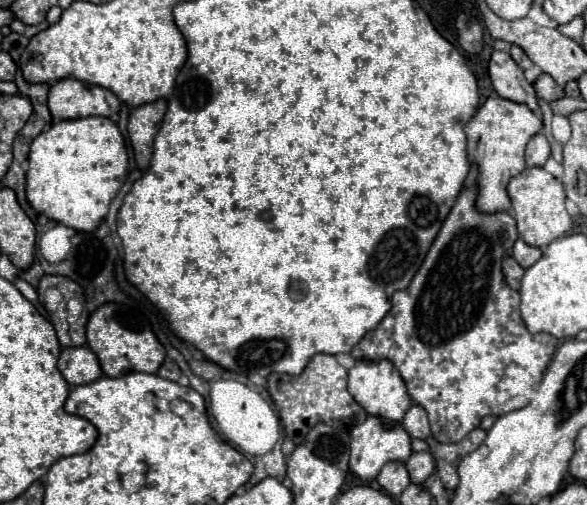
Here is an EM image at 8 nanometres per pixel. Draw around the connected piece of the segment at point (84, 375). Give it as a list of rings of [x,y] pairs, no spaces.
[[[88,346],[64,348],[58,358],[58,368],[70,386],[82,386],[102,376],[98,358]]]

